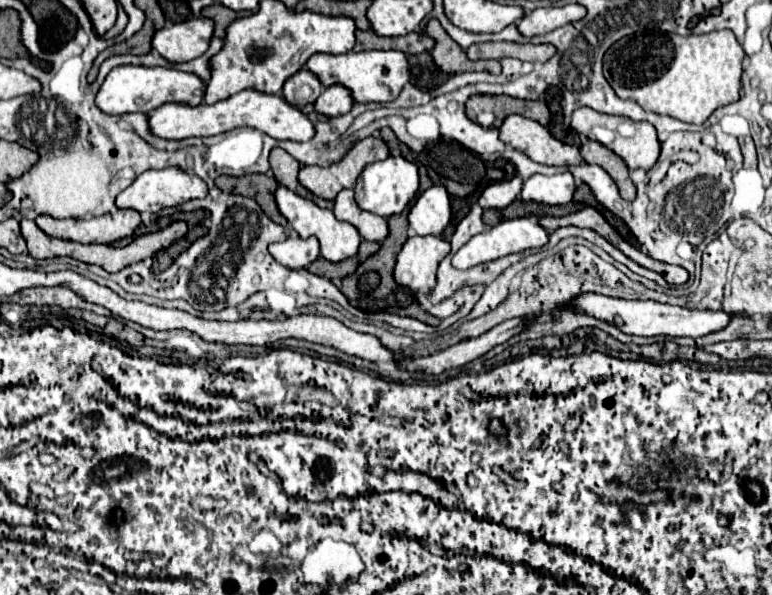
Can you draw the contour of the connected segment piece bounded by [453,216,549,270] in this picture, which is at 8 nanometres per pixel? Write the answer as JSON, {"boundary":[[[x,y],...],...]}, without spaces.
{"boundary":[[[529,216],[529,218],[515,218],[515,220],[503,220],[497,226],[493,226],[491,230],[473,236],[453,256],[453,266],[461,268],[461,270],[467,270],[471,266],[477,266],[477,264],[483,264],[483,262],[491,262],[491,260],[501,258],[501,256],[523,252],[523,250],[529,250],[529,248],[541,248],[543,244],[547,244],[547,240],[549,240],[547,230],[541,228],[541,224],[537,222],[537,218],[533,218],[533,216]]]}

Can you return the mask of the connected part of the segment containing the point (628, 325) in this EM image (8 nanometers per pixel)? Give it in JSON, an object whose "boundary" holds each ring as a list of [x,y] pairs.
{"boundary":[[[583,294],[575,300],[575,306],[571,306],[575,312],[583,312],[587,316],[593,316],[601,322],[609,322],[617,326],[625,334],[637,334],[637,336],[705,336],[709,332],[721,330],[729,322],[729,314],[725,312],[711,312],[711,310],[689,310],[681,306],[665,306],[655,302],[631,302],[631,300],[613,300],[605,296],[595,294]]]}

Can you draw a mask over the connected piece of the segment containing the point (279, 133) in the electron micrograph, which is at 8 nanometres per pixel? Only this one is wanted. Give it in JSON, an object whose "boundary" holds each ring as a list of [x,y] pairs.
{"boundary":[[[243,90],[239,94],[233,94],[217,104],[199,104],[195,108],[183,106],[183,104],[163,104],[163,108],[155,108],[155,112],[149,114],[149,130],[153,136],[163,140],[183,140],[191,136],[213,136],[227,130],[235,130],[241,126],[249,126],[255,130],[261,130],[263,134],[275,138],[275,140],[293,140],[293,142],[305,142],[311,140],[315,134],[313,122],[299,112],[299,108],[285,102],[283,96],[273,94],[261,94],[253,90]]]}

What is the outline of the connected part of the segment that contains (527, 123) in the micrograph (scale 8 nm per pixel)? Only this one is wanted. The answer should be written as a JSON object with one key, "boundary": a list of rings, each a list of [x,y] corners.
{"boundary":[[[507,116],[499,128],[499,138],[545,166],[577,166],[583,162],[575,146],[559,142],[545,126],[525,116]]]}

